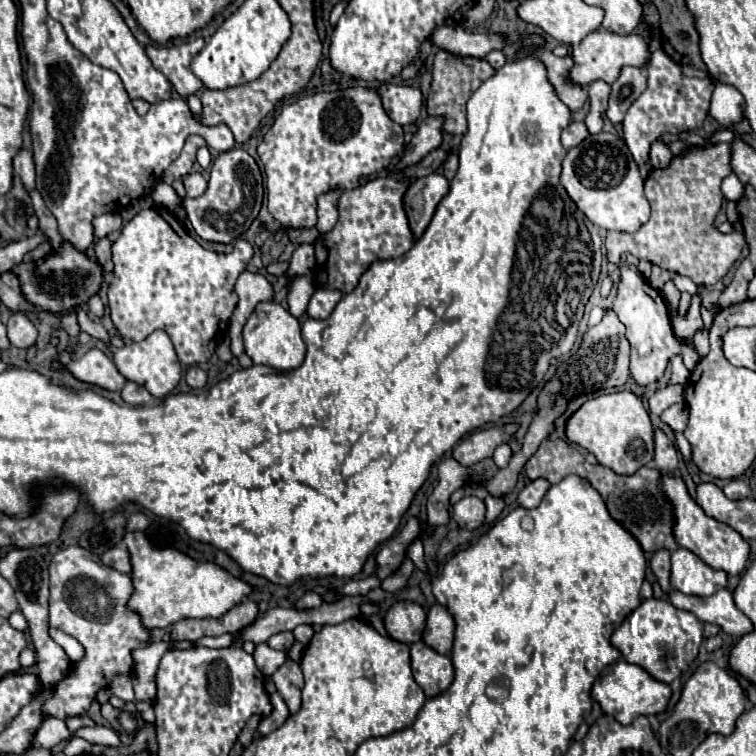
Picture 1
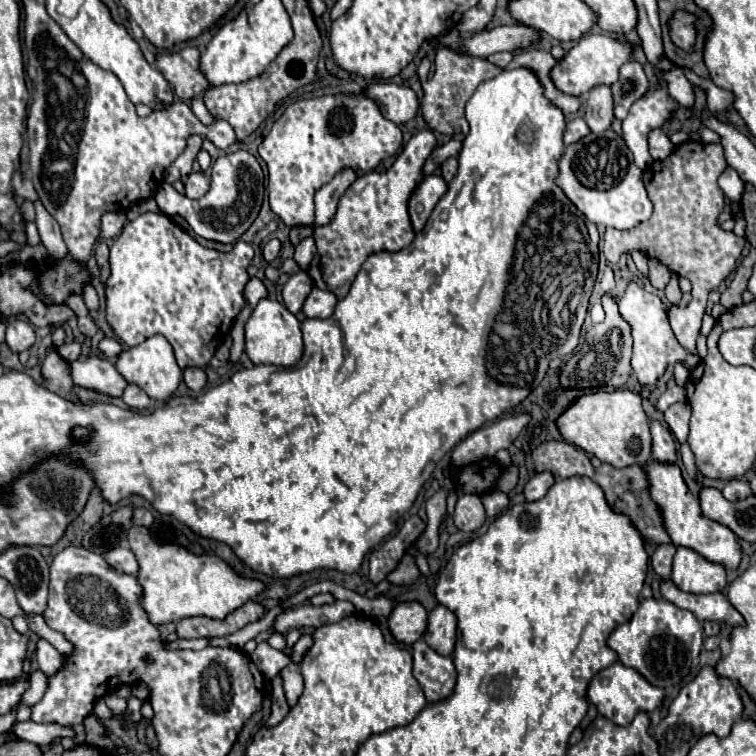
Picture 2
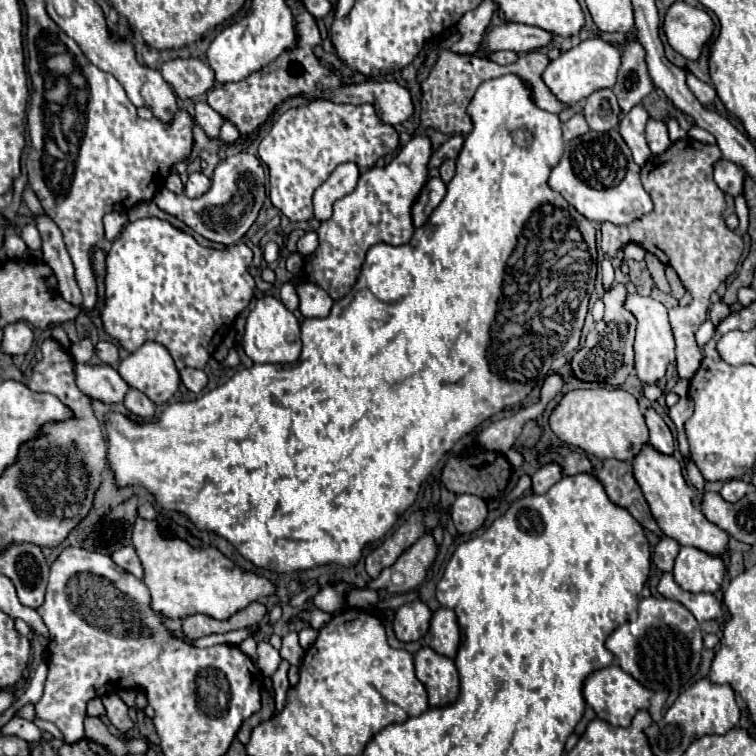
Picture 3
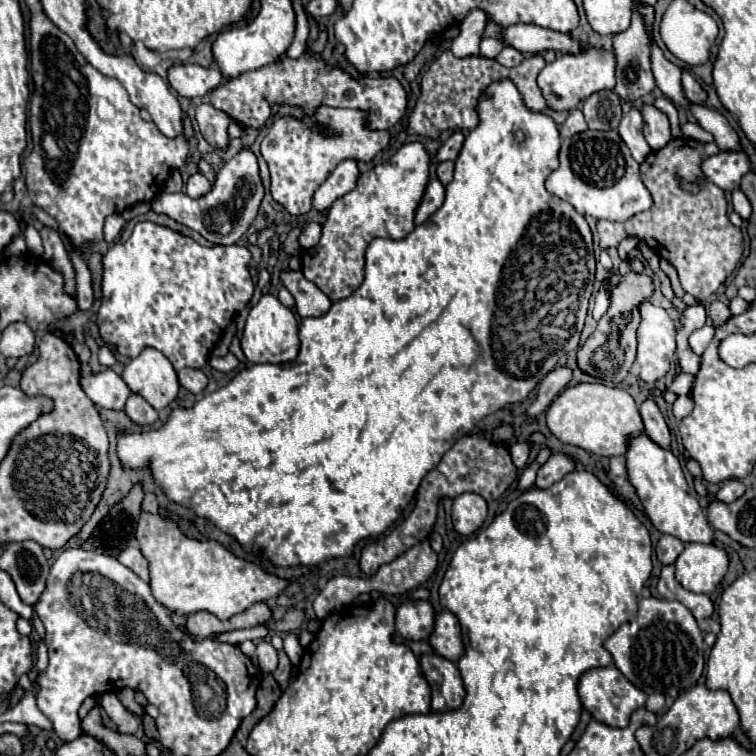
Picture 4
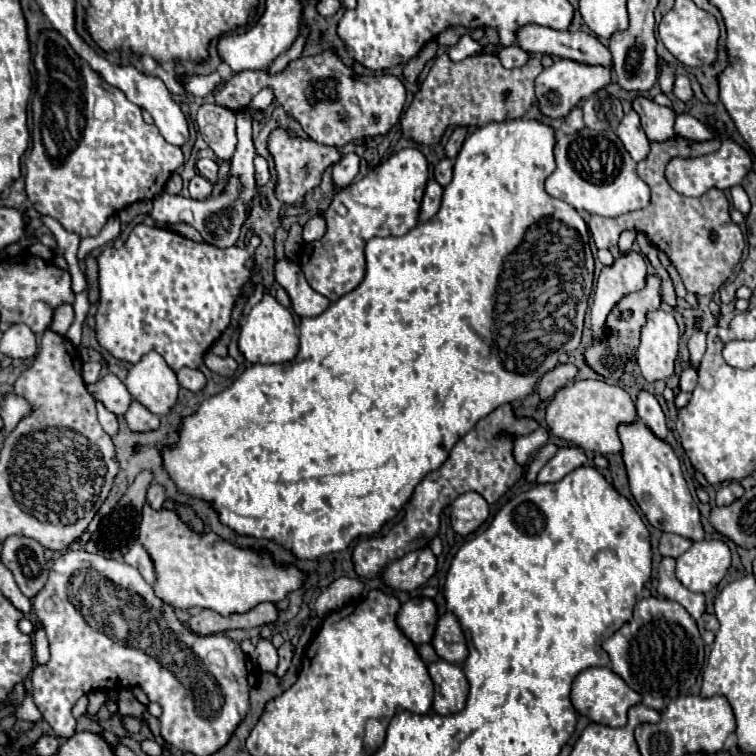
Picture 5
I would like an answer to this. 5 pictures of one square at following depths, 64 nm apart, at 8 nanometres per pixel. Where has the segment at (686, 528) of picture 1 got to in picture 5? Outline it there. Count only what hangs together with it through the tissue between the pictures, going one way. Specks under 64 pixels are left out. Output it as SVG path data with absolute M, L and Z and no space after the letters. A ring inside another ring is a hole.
M642 422L624 424L618 430L622 440L622 458L628 470L630 490L648 522L662 530L684 536L688 540L704 540L704 526L700 522L700 510L682 476L680 460L668 442L656 438Z

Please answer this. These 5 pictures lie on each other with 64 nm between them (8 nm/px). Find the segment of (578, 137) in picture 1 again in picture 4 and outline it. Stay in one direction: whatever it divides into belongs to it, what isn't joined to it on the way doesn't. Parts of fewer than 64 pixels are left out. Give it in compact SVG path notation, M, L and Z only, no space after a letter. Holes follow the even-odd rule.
M574 110L568 120L560 126L560 134L562 138L568 138L568 136L574 136L574 134L580 134L584 132L588 126L586 126L586 120L584 120L584 114L580 110Z

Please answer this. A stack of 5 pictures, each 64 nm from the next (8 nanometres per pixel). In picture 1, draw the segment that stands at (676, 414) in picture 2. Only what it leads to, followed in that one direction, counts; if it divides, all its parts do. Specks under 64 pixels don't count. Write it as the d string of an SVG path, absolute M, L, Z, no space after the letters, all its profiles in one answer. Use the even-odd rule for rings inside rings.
M672 404L668 410L664 410L664 412L660 414L660 420L662 420L662 422L666 422L672 430L684 432L686 422L688 422L686 406L684 406L684 404Z

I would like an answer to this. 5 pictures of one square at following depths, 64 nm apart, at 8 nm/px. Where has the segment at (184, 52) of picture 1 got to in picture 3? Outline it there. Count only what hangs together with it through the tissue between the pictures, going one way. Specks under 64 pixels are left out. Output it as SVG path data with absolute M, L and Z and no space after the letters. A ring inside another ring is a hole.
M174 58L160 66L160 72L164 80L174 88L176 96L186 98L198 98L206 94L216 82L212 68L200 60L200 58Z

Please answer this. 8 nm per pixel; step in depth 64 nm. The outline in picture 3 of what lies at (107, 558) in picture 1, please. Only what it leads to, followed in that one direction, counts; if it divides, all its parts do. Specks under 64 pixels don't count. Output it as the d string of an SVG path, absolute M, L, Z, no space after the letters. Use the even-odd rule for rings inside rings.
M126 546L126 548L120 548L120 550L112 552L112 560L114 560L120 568L124 568L126 572L134 574L136 578L142 578L142 576L144 576L142 564L140 564L140 560L138 560L138 556L136 556L136 550L134 550L132 546Z

